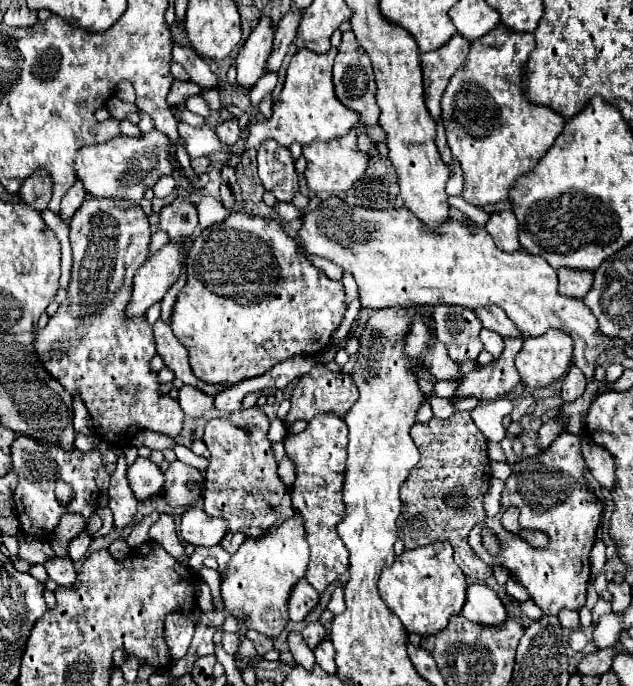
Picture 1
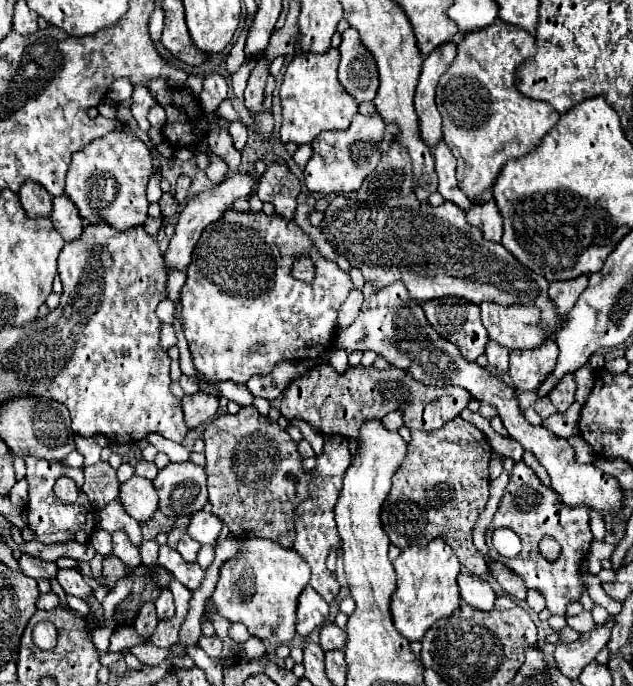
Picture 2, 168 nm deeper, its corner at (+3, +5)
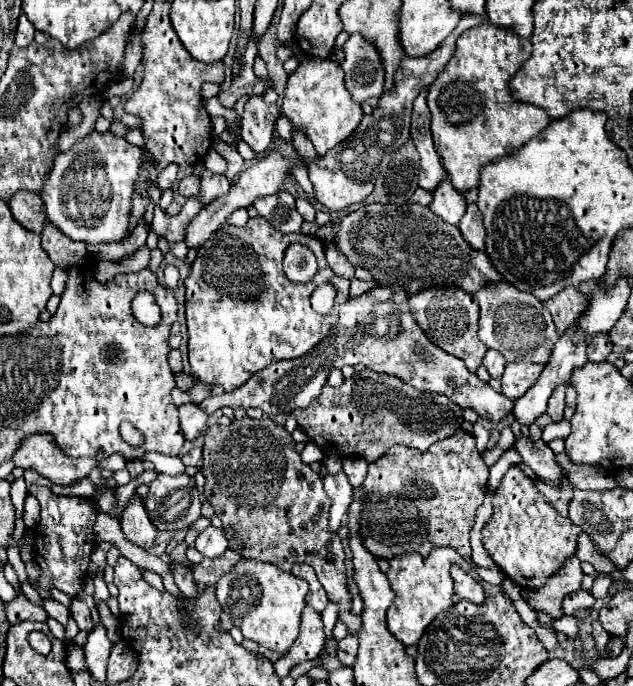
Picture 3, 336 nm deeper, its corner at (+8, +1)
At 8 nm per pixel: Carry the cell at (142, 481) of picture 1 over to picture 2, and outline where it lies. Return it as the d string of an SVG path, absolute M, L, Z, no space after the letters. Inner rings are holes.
M132 476L128 482L124 482L120 486L120 500L124 504L124 510L140 524L150 522L154 512L158 510L158 494L152 480L146 478Z

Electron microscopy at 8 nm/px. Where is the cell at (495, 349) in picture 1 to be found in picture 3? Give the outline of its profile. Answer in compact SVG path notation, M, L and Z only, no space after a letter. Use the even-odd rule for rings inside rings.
M487 350L485 358L483 358L483 366L491 374L491 378L499 380L501 374L503 374L503 368L505 368L505 358L499 352L495 352L495 350Z

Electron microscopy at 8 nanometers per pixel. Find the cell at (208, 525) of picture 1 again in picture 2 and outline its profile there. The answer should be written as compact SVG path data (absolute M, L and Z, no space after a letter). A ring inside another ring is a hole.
M196 512L192 514L192 522L188 526L188 534L200 544L216 544L222 530L222 522L212 512Z

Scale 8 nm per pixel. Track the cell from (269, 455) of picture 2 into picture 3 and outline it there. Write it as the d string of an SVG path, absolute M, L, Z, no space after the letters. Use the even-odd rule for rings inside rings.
M249 408L246 413L248 416L243 420L233 420L229 426L215 424L207 428L203 436L205 444L203 444L201 470L205 474L205 486L203 486L205 500L213 506L215 514L223 522L223 532L229 540L229 548L239 552L243 558L271 562L285 572L289 572L295 562L305 562L313 566L317 570L315 574L319 582L329 594L329 600L339 604L339 620L347 624L349 634L355 634L359 630L361 618L351 614L351 596L347 592L345 566L343 566L345 554L339 536L329 532L327 526L331 500L323 490L323 480L305 462L301 462L301 456L295 452L293 436L281 424L273 422L271 418L262 418L263 411L259 408Z

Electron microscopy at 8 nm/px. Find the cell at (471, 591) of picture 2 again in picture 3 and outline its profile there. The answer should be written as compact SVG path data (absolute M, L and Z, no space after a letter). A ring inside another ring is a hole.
M453 566L451 568L451 578L455 582L455 594L459 598L465 598L473 604L485 604L485 598L487 598L485 590L473 576L463 572L459 566Z

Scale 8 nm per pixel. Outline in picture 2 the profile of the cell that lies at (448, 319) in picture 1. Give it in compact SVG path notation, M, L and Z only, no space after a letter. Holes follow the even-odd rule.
M448 296L440 300L426 300L420 304L432 328L446 340L454 342L462 356L474 362L484 354L488 342L486 328L480 320L480 308L458 296Z

